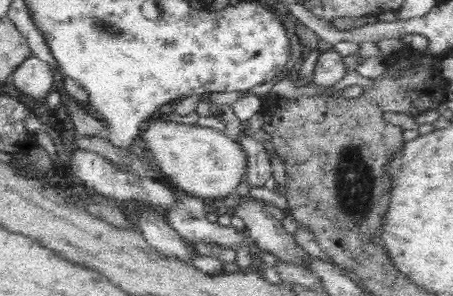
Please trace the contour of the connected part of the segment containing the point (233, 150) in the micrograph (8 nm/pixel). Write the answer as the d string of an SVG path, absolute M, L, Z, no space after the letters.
M155 117L142 125L140 139L157 169L168 177L170 186L182 193L223 200L234 194L248 176L249 155L242 144L228 137L223 130L166 122Z

